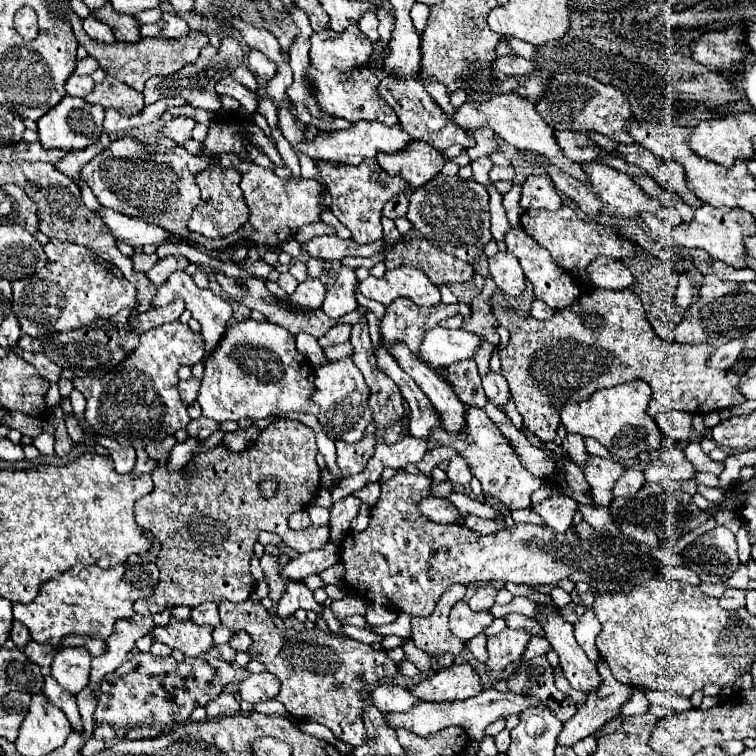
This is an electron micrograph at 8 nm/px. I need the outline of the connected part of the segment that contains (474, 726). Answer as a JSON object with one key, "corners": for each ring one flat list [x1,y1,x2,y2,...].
{"corners":[[487,689,475,697,463,699,463,701,443,701,443,703,429,703,429,701,419,701,417,707,413,707,413,711,407,713,387,713,385,721,389,727,397,729,397,727,405,727,409,731,415,731,417,735,429,735,435,731,441,731,449,725,459,725,467,731,471,741,481,741,483,739,483,731,489,723,501,719,501,717,509,717,509,715,519,715,521,711,525,711,527,707,545,707,539,699,533,699,531,695,517,695,517,693,501,693,497,689]]}

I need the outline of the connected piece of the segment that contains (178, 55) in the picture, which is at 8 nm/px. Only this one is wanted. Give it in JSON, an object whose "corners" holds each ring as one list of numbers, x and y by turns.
{"corners":[[67,11,63,15,63,19,71,25,71,31,73,31,77,43,81,47,85,47,93,59,97,59,97,63,103,67,105,73,119,79,121,83,127,83,129,87,133,87,137,91,143,91,143,85,151,75,171,75,171,73,179,71,181,67,193,63,199,57,199,51,207,45,207,37,199,35,195,31,191,31,191,35,187,35,185,39,139,39,137,43,119,43,117,41,111,45,103,45,103,43,91,41,85,35,77,13]]}

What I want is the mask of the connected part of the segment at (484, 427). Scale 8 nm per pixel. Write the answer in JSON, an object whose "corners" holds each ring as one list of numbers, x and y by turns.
{"corners":[[465,407,465,427,461,433,449,433,443,425,443,417,437,413,439,425,431,429,431,439,439,445,447,445,457,449,473,469,473,475,481,481,483,493,495,497,501,501,507,509,527,509,529,497,535,489,539,489,545,479,533,477,521,463,519,455,515,453,515,447,511,441,499,431,499,427,487,417,487,413,481,407]]}

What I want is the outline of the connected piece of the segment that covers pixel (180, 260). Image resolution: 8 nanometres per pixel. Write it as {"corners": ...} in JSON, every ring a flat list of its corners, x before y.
{"corners":[[173,255,173,257,165,257,165,259,159,259,155,263,155,267,151,271,147,271,147,279,153,283,153,285,161,285,169,279,171,273,179,271,179,269,185,269,189,265,187,257,183,255]]}

